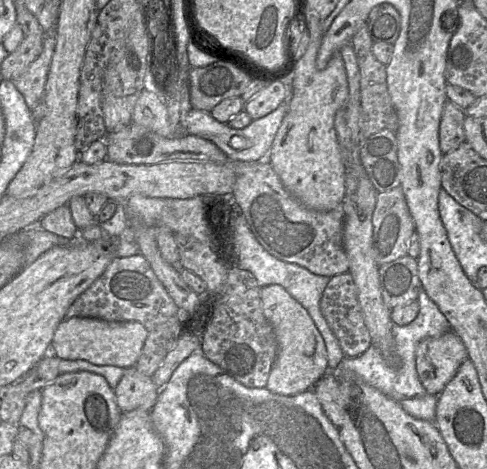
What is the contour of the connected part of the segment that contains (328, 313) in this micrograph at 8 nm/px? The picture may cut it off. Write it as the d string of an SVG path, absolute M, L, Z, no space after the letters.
M350 272L330 278L320 300L320 310L345 357L357 357L371 346L371 336L364 322L357 288Z

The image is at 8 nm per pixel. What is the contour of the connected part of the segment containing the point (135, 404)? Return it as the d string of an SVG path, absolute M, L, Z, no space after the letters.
M130 367L126 369L114 390L114 394L121 412L151 411L159 391L152 377L142 374L135 367Z

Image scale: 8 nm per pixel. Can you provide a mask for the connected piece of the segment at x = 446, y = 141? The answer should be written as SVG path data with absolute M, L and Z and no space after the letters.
M449 100L445 102L439 125L439 144L443 155L455 150L466 141L465 117L465 110Z

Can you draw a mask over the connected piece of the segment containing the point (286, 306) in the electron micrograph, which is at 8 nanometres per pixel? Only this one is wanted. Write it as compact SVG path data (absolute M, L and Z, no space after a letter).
M271 284L261 288L261 305L264 316L273 328L277 354L266 388L284 396L296 395L312 389L330 369L325 342L307 310L282 286Z

